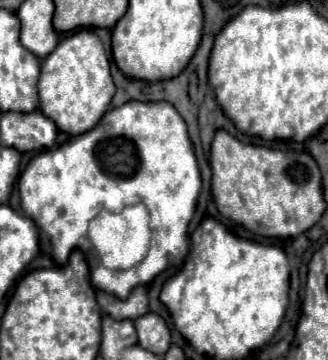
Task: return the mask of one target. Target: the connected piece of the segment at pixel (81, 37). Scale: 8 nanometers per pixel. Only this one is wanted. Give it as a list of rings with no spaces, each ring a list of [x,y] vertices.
[[[80,29],[68,35],[48,57],[42,59],[38,95],[42,113],[50,117],[58,129],[70,135],[82,135],[98,125],[114,97],[114,83],[104,45],[94,31]]]

